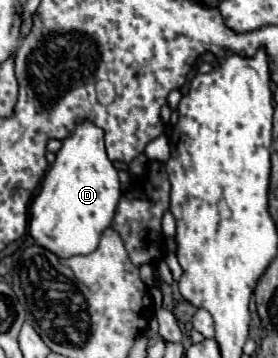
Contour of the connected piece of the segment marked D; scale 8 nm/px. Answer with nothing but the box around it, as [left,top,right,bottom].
[28,120,120,258]

